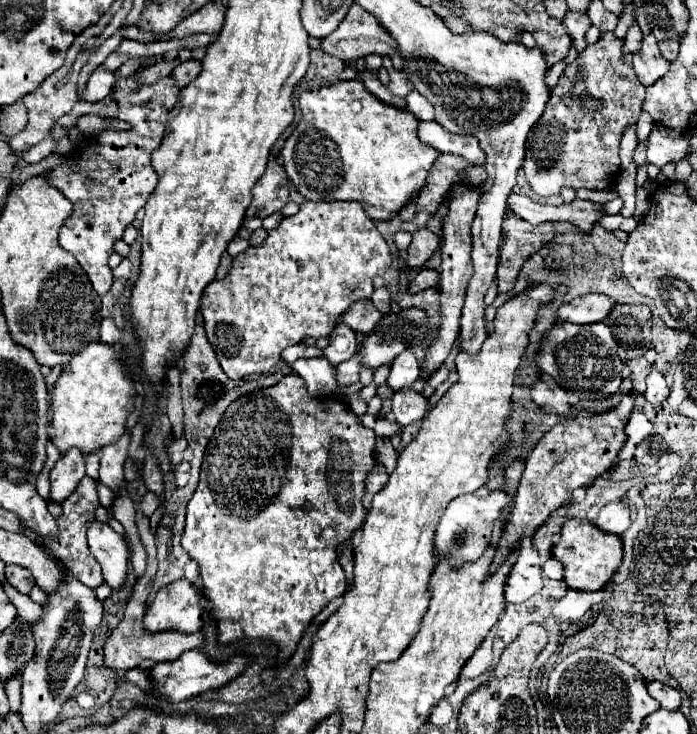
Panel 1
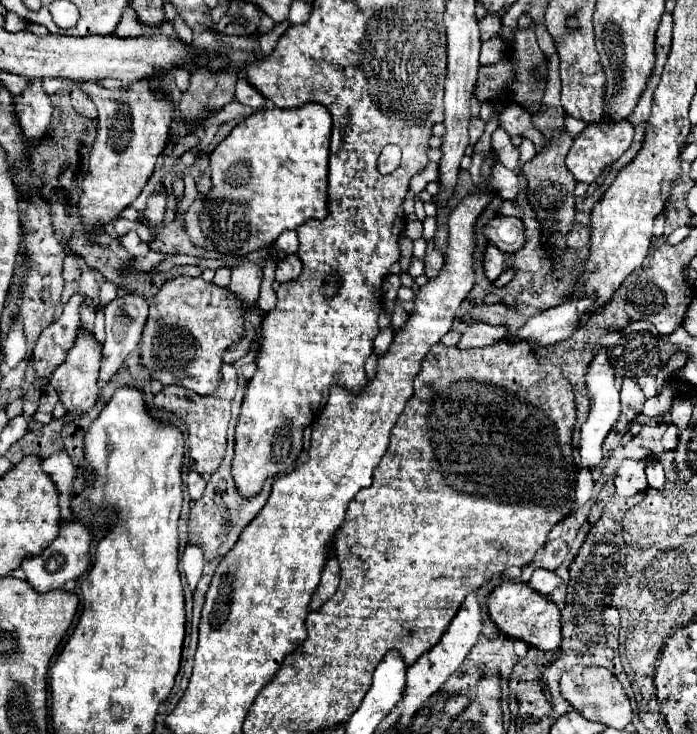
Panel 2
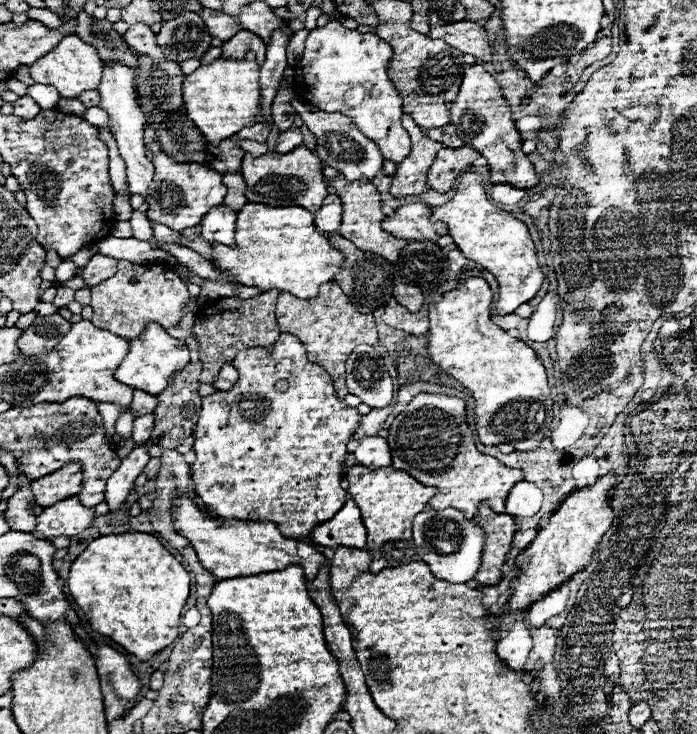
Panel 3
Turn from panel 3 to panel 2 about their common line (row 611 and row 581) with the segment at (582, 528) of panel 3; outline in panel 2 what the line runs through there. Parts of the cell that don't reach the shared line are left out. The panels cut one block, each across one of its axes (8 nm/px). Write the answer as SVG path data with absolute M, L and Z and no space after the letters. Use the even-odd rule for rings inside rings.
M502 582L488 596L488 614L494 624L510 638L518 638L528 642L540 650L556 650L562 642L562 612L560 608L540 592L532 590L526 582Z

